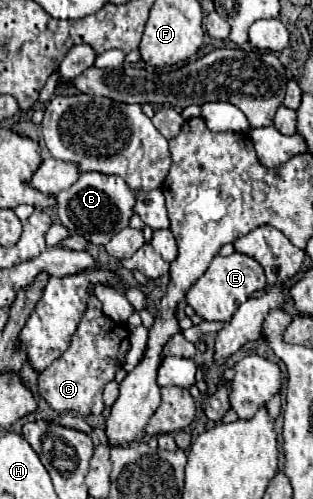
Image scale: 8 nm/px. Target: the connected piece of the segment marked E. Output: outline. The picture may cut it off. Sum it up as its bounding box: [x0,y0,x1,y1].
[185,253,265,321]

